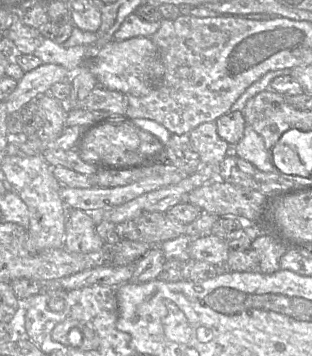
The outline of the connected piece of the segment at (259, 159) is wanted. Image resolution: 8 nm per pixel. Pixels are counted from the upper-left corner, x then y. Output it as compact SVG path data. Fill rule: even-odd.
M246 125L242 139L230 149L229 155L248 161L262 172L275 173L268 158L263 138Z

